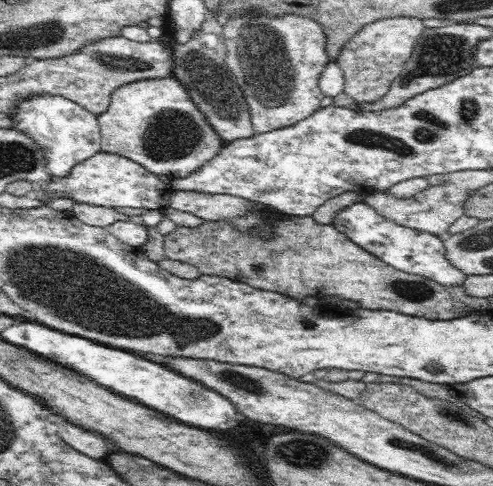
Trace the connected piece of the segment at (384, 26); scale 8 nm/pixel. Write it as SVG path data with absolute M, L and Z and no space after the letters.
M392 17L385 20L375 21L374 23L365 25L363 29L351 37L350 40L342 47L339 52L338 60L336 61L344 75L344 86L342 91L347 93L351 99L354 99L357 104L371 103L371 101L379 101L391 87L392 81L399 77L404 71L404 66L410 61L415 43L425 30L423 20L417 17Z

